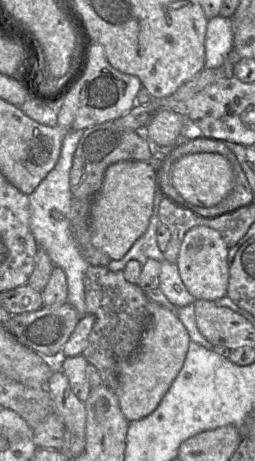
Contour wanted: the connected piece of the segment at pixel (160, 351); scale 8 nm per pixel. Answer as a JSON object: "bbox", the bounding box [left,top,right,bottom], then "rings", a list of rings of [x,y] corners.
{"bbox":[115,300,191,422],"rings":[[[149,300],[149,328],[134,355],[121,364],[115,394],[128,422],[151,414],[160,404],[172,382],[180,372],[191,342],[188,332],[177,314]]]}

